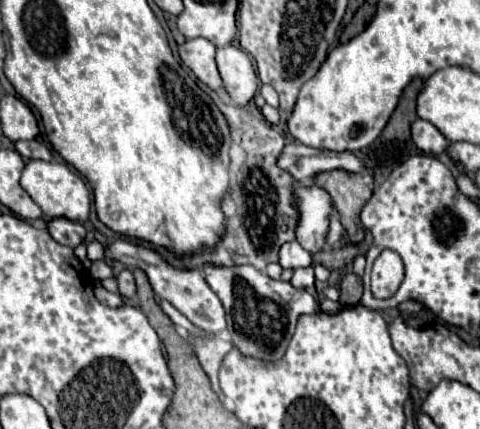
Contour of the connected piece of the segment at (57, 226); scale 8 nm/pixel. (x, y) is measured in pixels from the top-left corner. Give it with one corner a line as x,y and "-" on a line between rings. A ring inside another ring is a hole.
62,217
48,221
48,233
52,235
52,239
56,239
60,245
66,247
76,247
86,237
86,229
82,223
68,221

